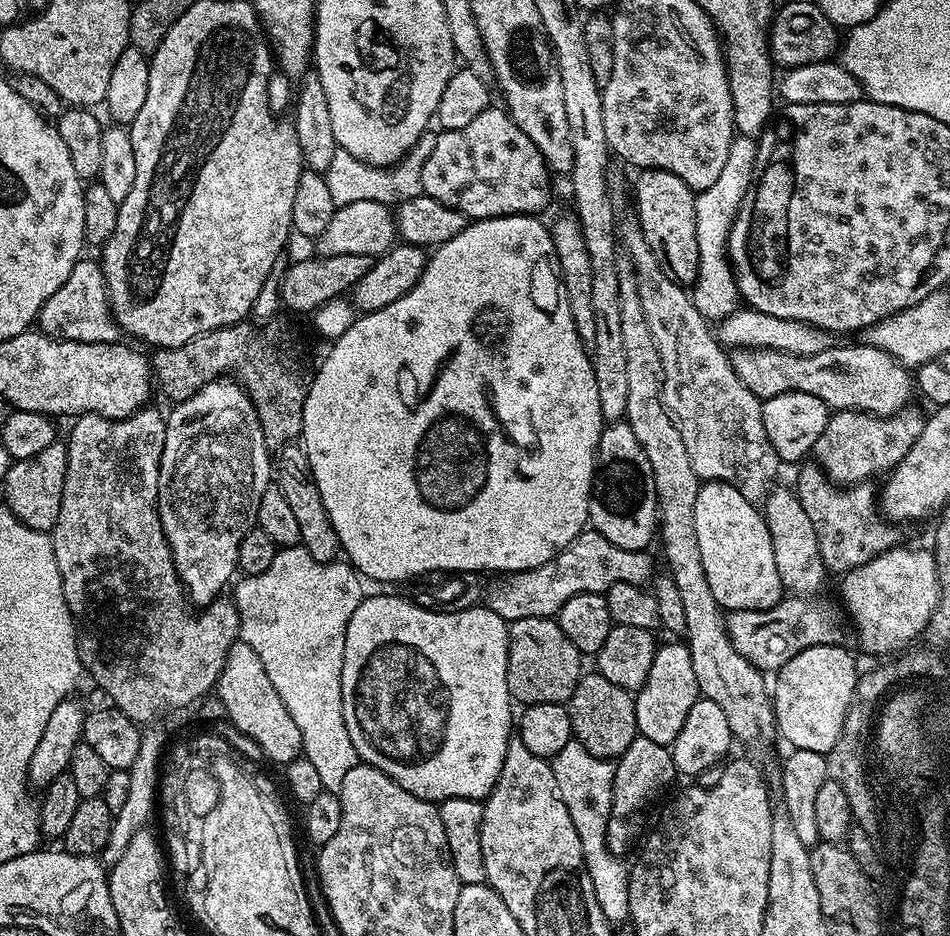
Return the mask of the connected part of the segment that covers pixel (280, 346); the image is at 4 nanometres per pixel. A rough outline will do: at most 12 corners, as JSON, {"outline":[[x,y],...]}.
{"outline":[[273,318],[163,349],[172,402],[212,380],[248,393],[269,449],[303,433],[313,369]]}

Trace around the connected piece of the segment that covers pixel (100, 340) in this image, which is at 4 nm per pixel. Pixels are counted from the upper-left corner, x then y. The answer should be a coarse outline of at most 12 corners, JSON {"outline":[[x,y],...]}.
{"outline":[[81,258],[46,298],[39,331],[115,344],[104,270]]}

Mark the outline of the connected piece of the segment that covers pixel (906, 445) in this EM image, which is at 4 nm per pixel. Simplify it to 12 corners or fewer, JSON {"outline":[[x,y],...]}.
{"outline":[[836,410],[814,449],[834,484],[900,463],[925,413]]}

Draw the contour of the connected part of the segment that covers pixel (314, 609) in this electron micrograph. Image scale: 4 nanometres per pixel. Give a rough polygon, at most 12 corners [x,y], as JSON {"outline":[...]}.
{"outline":[[280,548],[237,579],[239,639],[325,790],[358,764],[342,714],[347,562]]}

